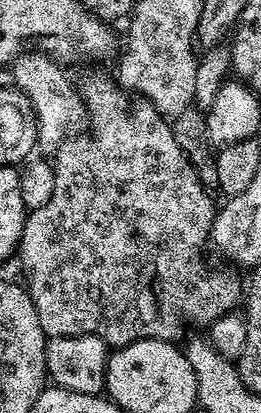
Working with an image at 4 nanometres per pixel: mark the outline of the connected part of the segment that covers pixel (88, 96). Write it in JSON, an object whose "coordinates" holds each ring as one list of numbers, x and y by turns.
{"coordinates":[[90,76,80,84,82,103,86,106,88,124,90,120,90,136,78,136,62,141,57,152,53,153,54,177,56,186,52,186,52,198,44,202,41,210,29,213,22,227,22,236,18,239,16,249,17,259,22,259,22,268,26,271,24,287,29,292,36,306,36,318,40,318,40,326,47,337,56,336,95,336,107,346,131,344,137,340,168,340,177,341,182,332,182,323,187,320,196,327,205,329,216,318,224,318,235,311,244,300,244,280,237,276,229,267,209,268,202,257,202,247,207,247,210,238,210,228,214,225,216,203,210,197,211,189,203,184,196,174,192,162,177,144,174,129,168,123,167,117,152,107,148,100,135,99,130,105,131,97,120,87,117,79,106,76]]}

